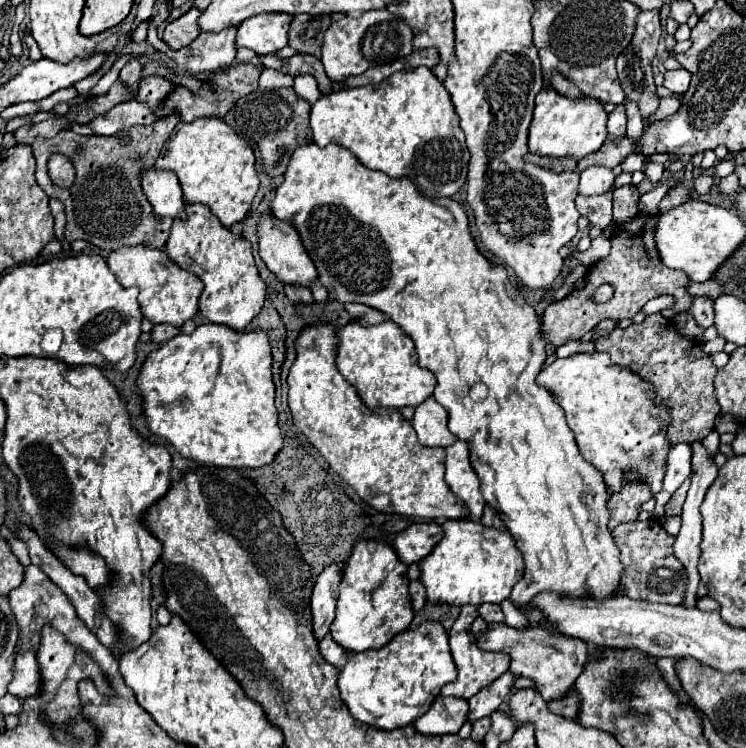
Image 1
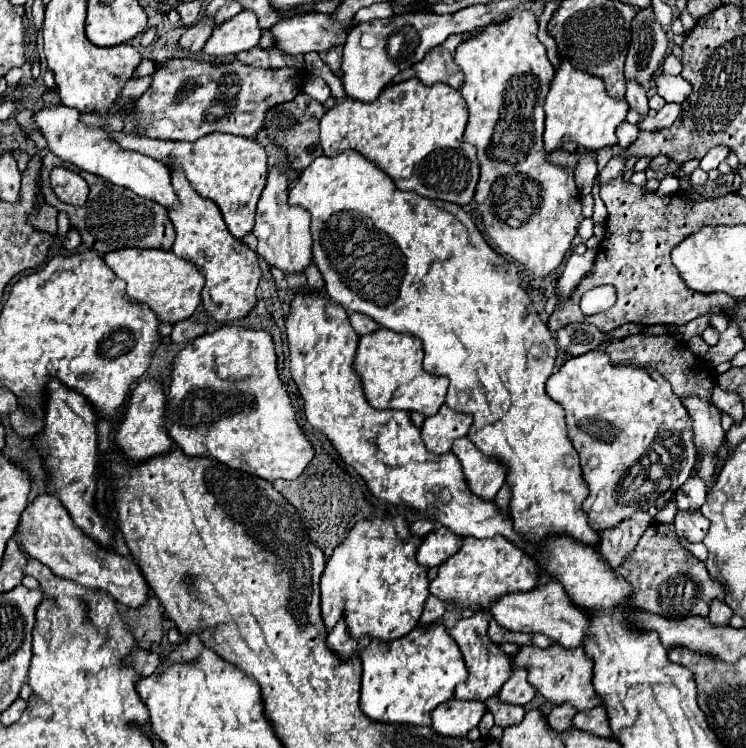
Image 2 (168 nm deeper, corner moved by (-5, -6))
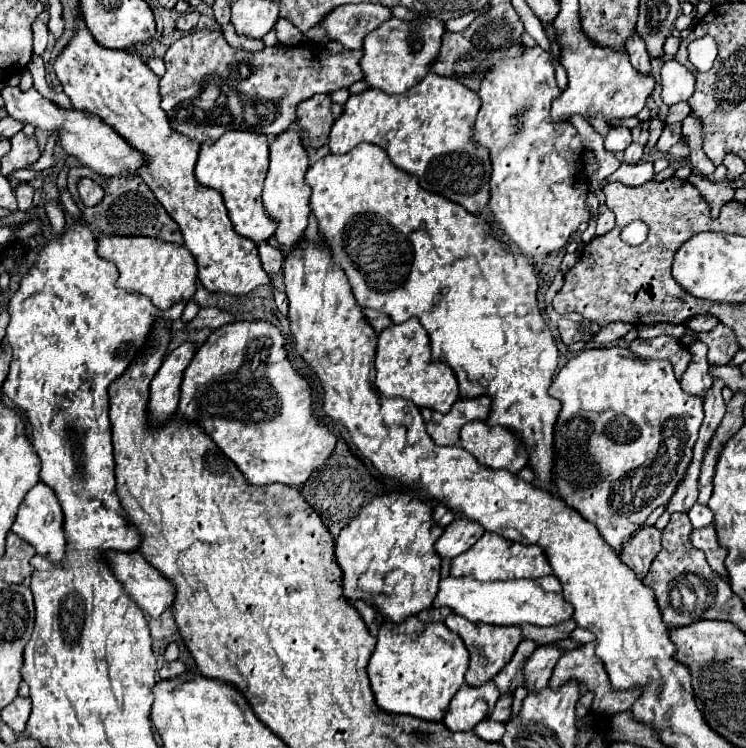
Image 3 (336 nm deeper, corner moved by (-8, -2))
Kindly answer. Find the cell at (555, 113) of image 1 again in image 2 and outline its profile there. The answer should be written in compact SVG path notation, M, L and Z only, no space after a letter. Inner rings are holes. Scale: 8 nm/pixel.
M562 62L554 80L552 80L552 90L546 96L546 130L544 130L544 150L546 152L554 152L556 148L562 148L566 142L576 142L578 148L606 148L606 146L614 146L618 144L616 140L616 126L624 122L626 112L628 112L628 104L626 100L612 100L606 94L604 82L596 76L588 76L586 72L578 72L574 70L568 62Z

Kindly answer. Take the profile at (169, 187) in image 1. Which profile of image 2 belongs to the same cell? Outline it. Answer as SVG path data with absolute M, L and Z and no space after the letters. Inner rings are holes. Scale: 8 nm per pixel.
M50 106L40 112L34 112L34 122L42 130L42 134L48 142L48 148L62 160L76 164L86 172L98 174L104 180L110 180L112 184L130 188L138 196L154 200L156 204L160 204L164 208L174 208L180 204L176 192L172 190L170 170L164 164L160 164L158 160L144 156L140 152L130 152L130 150L120 148L114 140L108 138L106 130L86 128L84 124L80 124L80 112L76 108Z

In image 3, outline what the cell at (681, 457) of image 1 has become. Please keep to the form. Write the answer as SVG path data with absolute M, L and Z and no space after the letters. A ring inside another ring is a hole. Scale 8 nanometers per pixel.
M695 504L695 508L691 508L689 518L691 518L693 528L707 528L713 524L713 512L701 504Z

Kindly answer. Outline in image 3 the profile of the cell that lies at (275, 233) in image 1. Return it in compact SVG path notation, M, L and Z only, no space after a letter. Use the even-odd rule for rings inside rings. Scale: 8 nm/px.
M285 130L279 136L275 136L275 140L269 144L269 172L263 188L263 204L265 210L277 220L275 238L285 250L299 244L307 228L307 216L311 210L309 208L311 188L305 182L307 168L309 168L309 156L305 152L301 134L297 130Z

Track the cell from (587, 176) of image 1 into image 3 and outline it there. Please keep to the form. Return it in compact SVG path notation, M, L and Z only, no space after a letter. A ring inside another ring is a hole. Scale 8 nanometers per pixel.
M633 142L633 144L625 150L625 162L629 162L629 164L637 164L641 158L643 158L643 146Z

